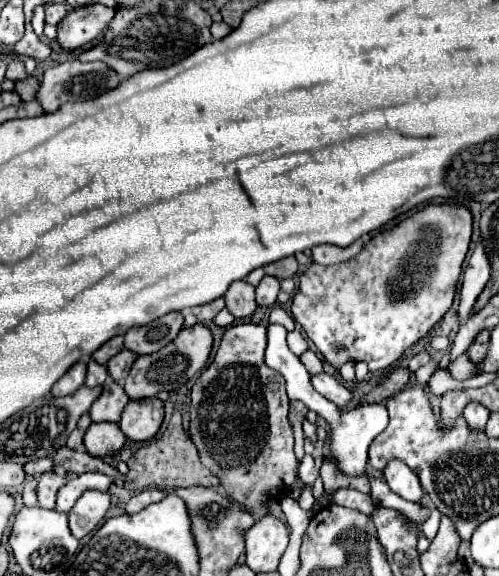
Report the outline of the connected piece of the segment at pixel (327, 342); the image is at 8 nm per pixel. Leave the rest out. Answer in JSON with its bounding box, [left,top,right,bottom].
[291,204,473,372]

